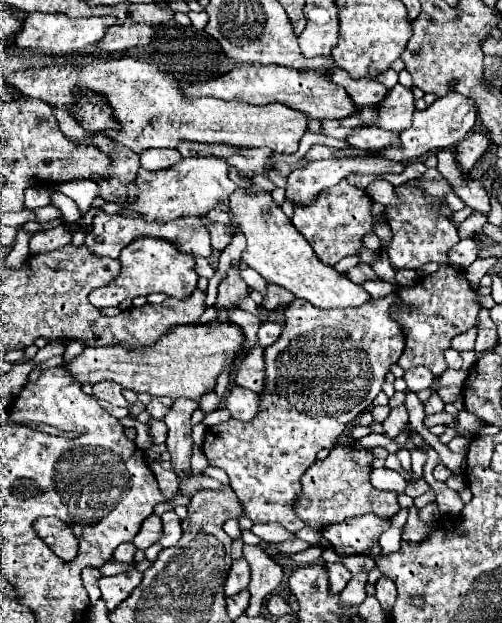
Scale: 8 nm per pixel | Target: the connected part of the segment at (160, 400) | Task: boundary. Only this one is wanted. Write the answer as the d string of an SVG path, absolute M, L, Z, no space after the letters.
M154 397L154 399L146 405L146 411L148 411L154 419L162 419L162 417L168 413L170 405L172 405L172 399L168 399L168 397Z

